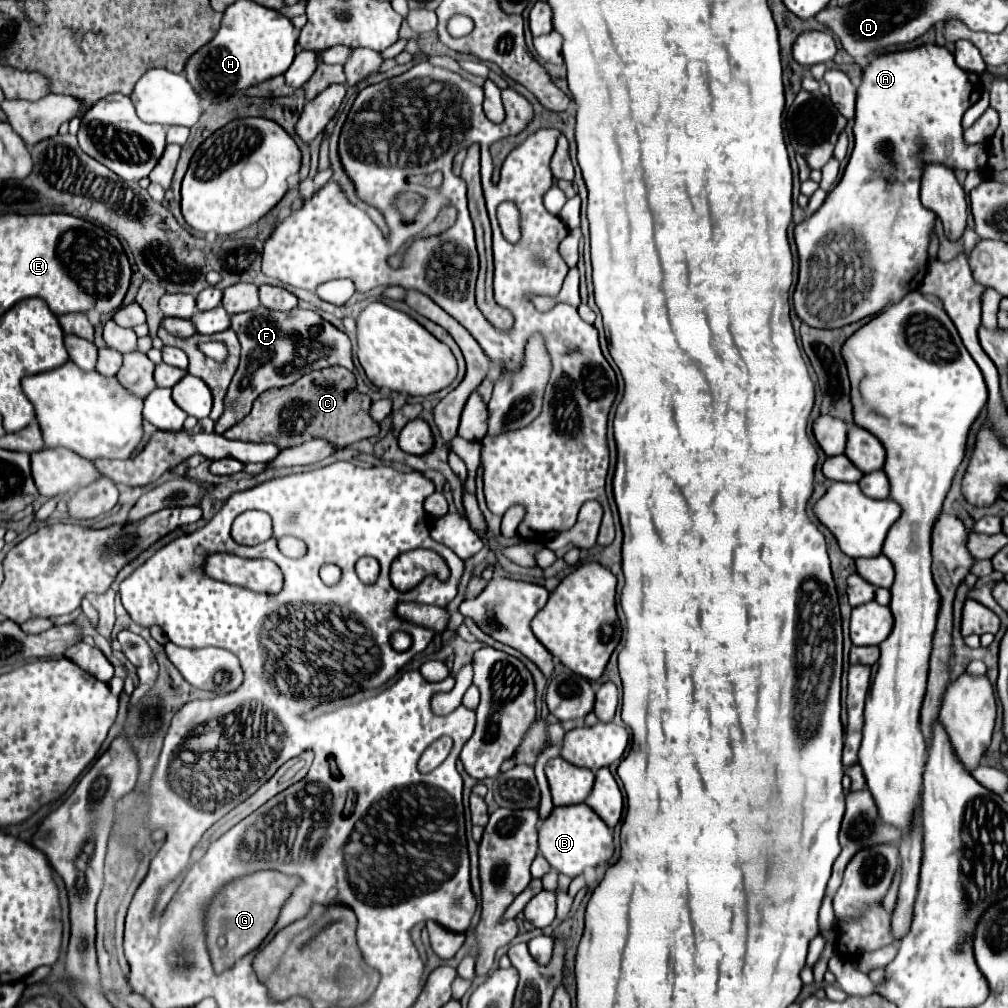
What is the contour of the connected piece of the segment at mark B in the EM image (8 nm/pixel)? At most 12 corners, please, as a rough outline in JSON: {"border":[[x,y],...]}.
{"border":[[586,803],[554,807],[538,829],[552,869],[576,877],[612,857]]}

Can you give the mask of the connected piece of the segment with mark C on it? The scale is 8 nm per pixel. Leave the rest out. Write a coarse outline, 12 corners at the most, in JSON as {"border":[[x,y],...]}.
{"border":[[356,377],[270,389],[226,439],[344,449],[380,433]]}

